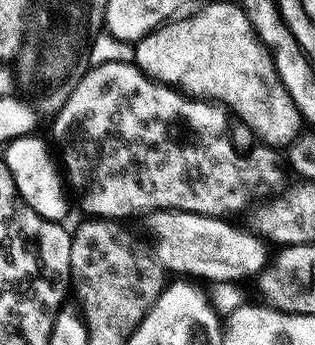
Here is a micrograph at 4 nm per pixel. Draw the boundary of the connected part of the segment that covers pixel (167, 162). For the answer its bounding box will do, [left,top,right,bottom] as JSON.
[51,61,276,218]

